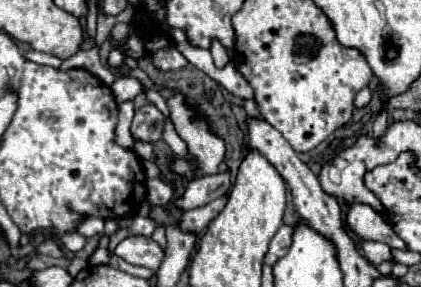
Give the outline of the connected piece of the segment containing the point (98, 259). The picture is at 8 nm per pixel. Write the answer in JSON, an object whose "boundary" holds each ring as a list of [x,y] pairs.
{"boundary":[[[103,234],[99,238],[99,244],[95,248],[95,252],[89,256],[89,264],[91,266],[97,266],[97,264],[109,264],[109,258],[111,258],[111,252],[109,252],[109,236]]]}

